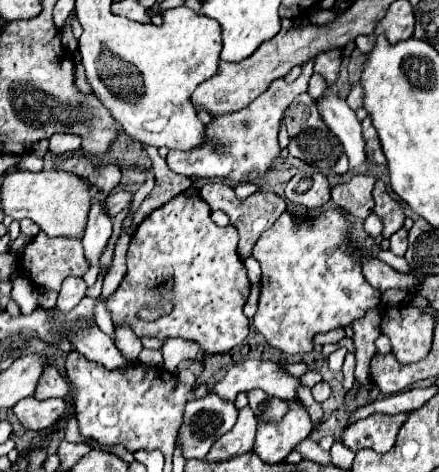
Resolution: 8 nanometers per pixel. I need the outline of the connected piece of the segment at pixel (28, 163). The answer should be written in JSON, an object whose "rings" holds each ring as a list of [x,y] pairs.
{"rings":[[[33,153],[24,155],[22,160],[17,164],[17,168],[20,170],[28,170],[31,172],[39,172],[44,166],[44,159],[39,158]]]}

